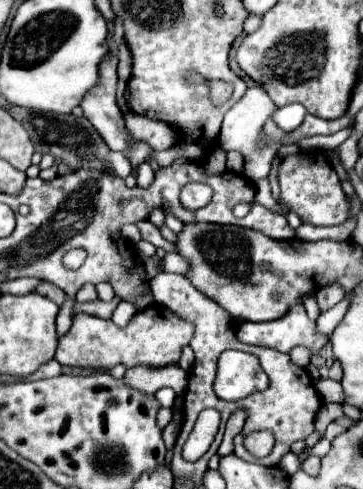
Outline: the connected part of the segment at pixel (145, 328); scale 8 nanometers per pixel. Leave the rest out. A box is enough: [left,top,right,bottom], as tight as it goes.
[56,304,194,370]

